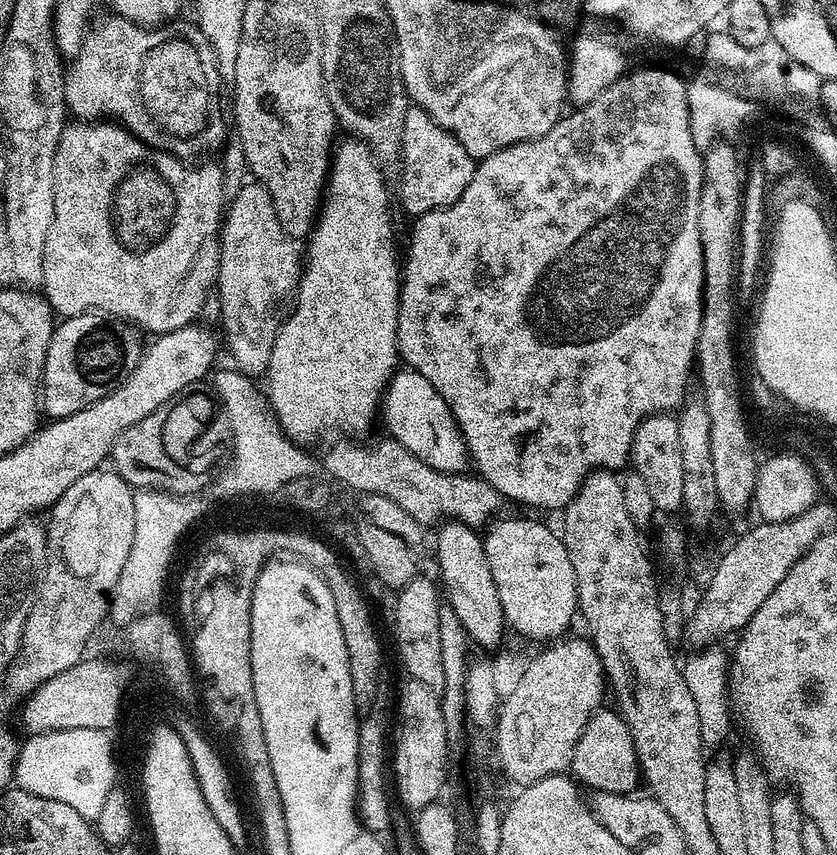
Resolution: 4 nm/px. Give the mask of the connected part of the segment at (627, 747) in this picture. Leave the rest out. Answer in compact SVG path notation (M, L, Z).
M604 706L592 715L590 722L586 722L586 730L582 730L578 746L574 746L570 772L581 785L589 784L589 789L598 792L632 794L637 791L636 783L639 785L642 780L638 754L634 738L619 711L612 709L611 712L608 706Z

